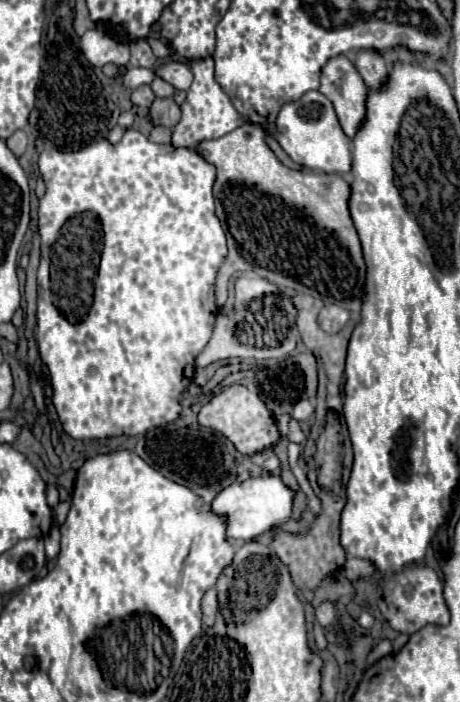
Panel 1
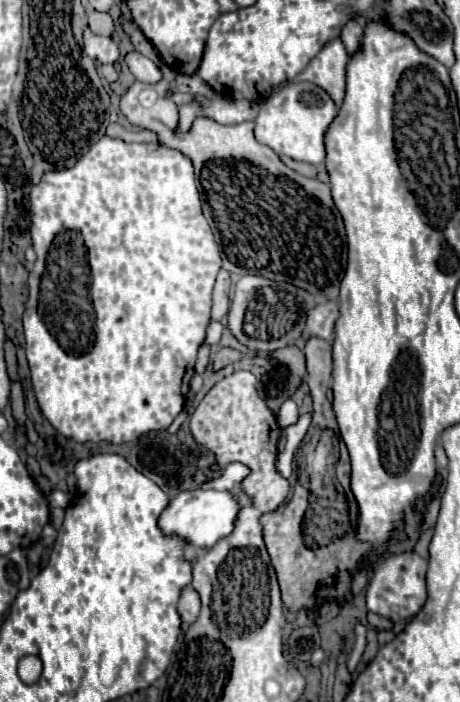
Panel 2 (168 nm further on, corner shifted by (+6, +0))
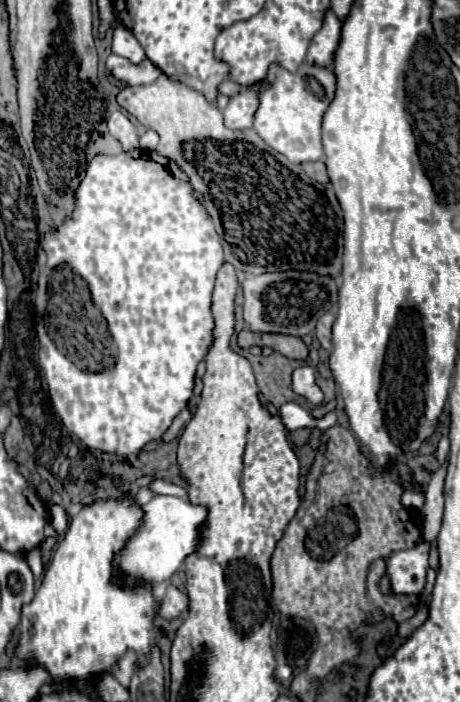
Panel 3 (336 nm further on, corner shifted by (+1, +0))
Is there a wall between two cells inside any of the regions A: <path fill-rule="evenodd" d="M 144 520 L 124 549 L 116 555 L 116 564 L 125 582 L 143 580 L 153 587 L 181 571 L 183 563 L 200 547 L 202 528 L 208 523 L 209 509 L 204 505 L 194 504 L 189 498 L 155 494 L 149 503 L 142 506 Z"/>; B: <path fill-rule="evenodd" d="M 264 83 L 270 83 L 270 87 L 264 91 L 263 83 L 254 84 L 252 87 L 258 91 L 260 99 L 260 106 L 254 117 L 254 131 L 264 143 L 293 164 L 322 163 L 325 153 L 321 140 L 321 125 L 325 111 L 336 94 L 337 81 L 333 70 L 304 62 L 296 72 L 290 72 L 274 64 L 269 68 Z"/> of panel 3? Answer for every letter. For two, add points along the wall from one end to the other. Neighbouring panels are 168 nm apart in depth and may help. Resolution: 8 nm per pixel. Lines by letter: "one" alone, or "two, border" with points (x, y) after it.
A: one
B: one

